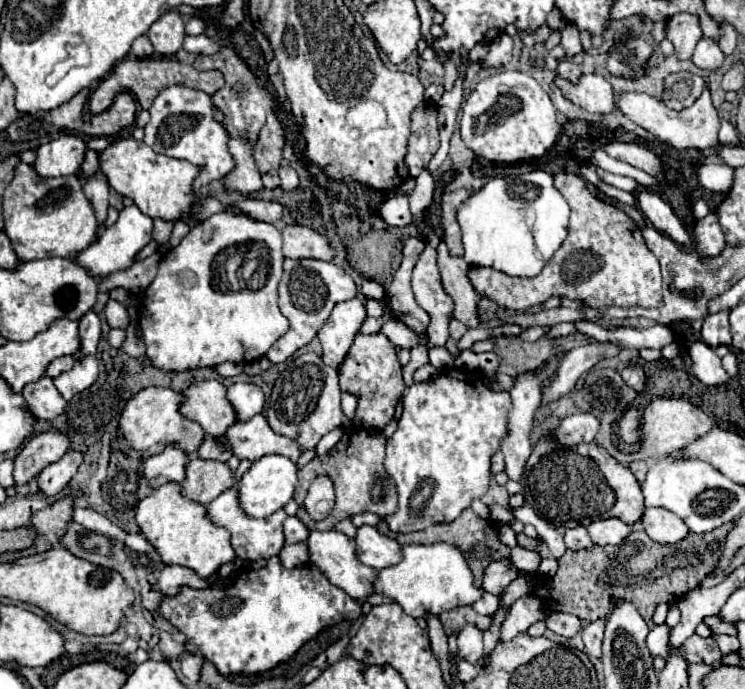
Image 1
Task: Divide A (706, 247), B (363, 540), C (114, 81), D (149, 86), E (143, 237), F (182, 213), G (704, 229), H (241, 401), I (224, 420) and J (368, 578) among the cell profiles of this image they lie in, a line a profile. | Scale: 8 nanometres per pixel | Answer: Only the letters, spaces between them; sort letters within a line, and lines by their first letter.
A G
B
C D
E
F
H
I
J

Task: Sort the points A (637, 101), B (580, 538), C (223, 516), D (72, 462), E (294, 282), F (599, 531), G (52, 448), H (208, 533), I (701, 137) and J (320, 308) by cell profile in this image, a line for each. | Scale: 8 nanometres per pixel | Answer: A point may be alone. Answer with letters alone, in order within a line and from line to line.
A I
B
C
D
E J
F
G
H

